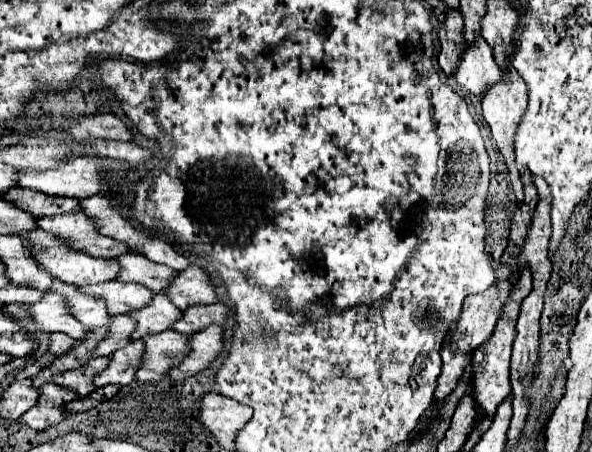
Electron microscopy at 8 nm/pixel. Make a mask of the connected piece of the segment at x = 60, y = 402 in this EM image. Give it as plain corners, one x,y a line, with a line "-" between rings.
50,383
42,385
38,389
38,401
32,409
28,409
22,417
18,417
18,423
24,423
28,427
32,427
34,431
42,431
54,423
60,423
66,413
64,413
64,403
74,401
76,393
64,387
54,387

